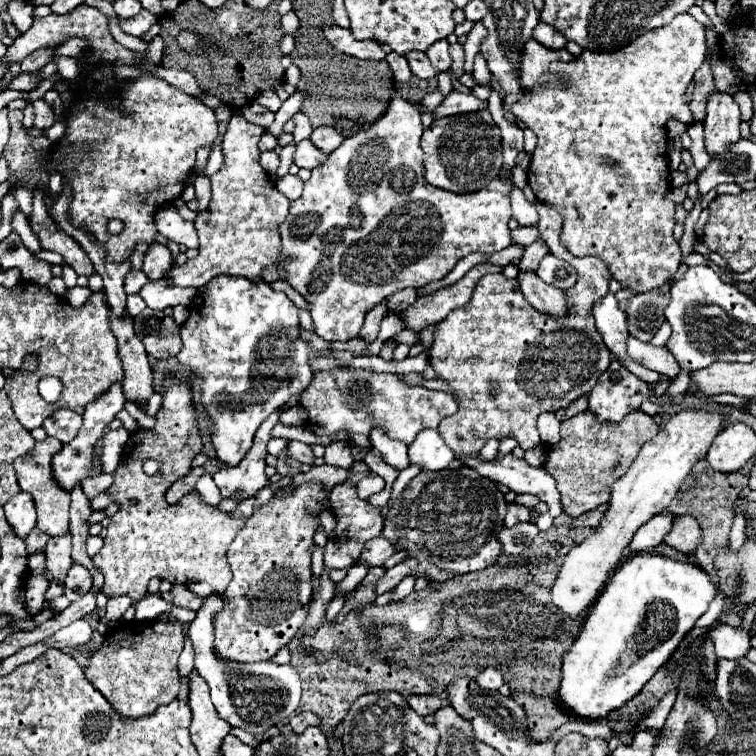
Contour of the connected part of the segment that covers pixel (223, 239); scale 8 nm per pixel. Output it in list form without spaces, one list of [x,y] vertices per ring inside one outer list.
[[[231,118],[223,136],[225,164],[211,176],[211,202],[197,214],[195,228],[199,234],[199,256],[185,266],[171,268],[169,276],[177,286],[201,288],[219,274],[243,276],[259,282],[267,266],[279,266],[281,234],[279,226],[289,214],[289,198],[283,196],[269,172],[259,164],[258,142],[264,128],[241,118]]]

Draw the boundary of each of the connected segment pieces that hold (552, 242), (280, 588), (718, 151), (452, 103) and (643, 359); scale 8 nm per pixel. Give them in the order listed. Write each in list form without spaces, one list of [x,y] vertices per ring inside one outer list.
[[[537,202],[537,210],[539,210],[539,232],[545,244],[551,248],[551,254],[563,258],[573,268],[577,268],[577,284],[565,292],[569,304],[569,316],[557,320],[547,314],[539,314],[523,298],[517,278],[505,278],[503,274],[487,274],[477,282],[473,290],[473,298],[467,306],[453,310],[451,314],[447,314],[443,322],[435,324],[435,336],[429,348],[431,366],[435,368],[439,378],[449,382],[449,386],[459,398],[457,414],[445,418],[439,424],[439,434],[455,454],[475,454],[485,446],[487,440],[491,438],[503,440],[509,436],[515,438],[519,448],[523,450],[531,450],[539,446],[541,438],[537,430],[537,416],[545,410],[565,408],[579,396],[589,394],[599,374],[607,370],[607,366],[611,364],[611,352],[607,350],[603,338],[599,338],[591,314],[593,302],[597,302],[609,292],[611,272],[599,258],[591,258],[591,256],[575,258],[573,254],[569,254],[569,250],[559,242],[561,216],[553,208],[547,208],[545,204],[539,202]]]
[[[307,482],[307,484],[303,484],[303,486],[299,486],[295,492],[291,492],[289,496],[285,496],[285,498],[271,498],[271,502],[267,504],[267,506],[261,506],[261,508],[257,508],[255,512],[253,512],[253,516],[247,520],[247,524],[243,526],[243,530],[239,530],[239,534],[235,536],[235,540],[233,540],[233,544],[231,544],[231,548],[229,548],[229,552],[227,552],[227,558],[229,558],[229,564],[231,564],[231,572],[233,572],[233,580],[231,580],[231,584],[227,586],[227,590],[223,592],[223,596],[225,596],[225,608],[215,616],[215,652],[221,656],[221,658],[225,658],[225,660],[237,660],[237,662],[259,662],[259,660],[269,660],[277,650],[281,650],[293,636],[295,636],[295,632],[299,630],[299,626],[305,622],[305,618],[307,618],[307,610],[309,610],[309,600],[311,600],[311,550],[313,550],[313,532],[315,532],[315,528],[319,526],[319,518],[317,518],[317,512],[323,508],[323,506],[327,506],[327,508],[331,508],[329,506],[329,502],[327,502],[327,494],[323,494],[321,492],[321,486],[317,484],[317,482]]]
[[[715,90],[707,102],[707,118],[703,122],[707,154],[723,158],[729,146],[741,140],[739,124],[739,106],[729,94]]]
[[[451,92],[445,96],[445,100],[433,110],[429,112],[433,116],[433,120],[443,118],[443,116],[453,116],[459,114],[459,110],[481,110],[487,108],[487,102],[475,98],[473,94],[463,94],[463,92]]]
[[[629,336],[627,338],[627,354],[631,360],[647,366],[649,370],[665,374],[667,378],[675,378],[679,374],[679,364],[667,348],[657,348],[649,342],[637,340],[635,336]]]

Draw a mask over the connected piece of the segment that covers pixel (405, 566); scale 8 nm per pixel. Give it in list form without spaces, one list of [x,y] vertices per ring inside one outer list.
[[[407,558],[405,562],[401,562],[401,564],[397,564],[397,566],[389,568],[389,570],[385,572],[385,576],[379,580],[377,594],[383,594],[383,592],[387,592],[387,590],[395,588],[395,586],[401,582],[401,578],[409,576],[411,572],[415,572],[415,570],[417,570],[417,566],[419,566],[417,558]]]

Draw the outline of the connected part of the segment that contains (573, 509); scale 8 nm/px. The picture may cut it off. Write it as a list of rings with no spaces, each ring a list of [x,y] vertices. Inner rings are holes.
[[[641,408],[627,414],[627,418],[623,418],[621,422],[599,422],[599,418],[595,418],[595,414],[591,414],[591,410],[585,410],[573,418],[567,418],[561,424],[561,440],[557,444],[549,446],[549,454],[547,454],[547,460],[543,464],[543,468],[557,480],[557,490],[561,492],[561,504],[563,504],[565,514],[575,518],[583,512],[597,508],[599,504],[605,504],[611,496],[613,482],[617,478],[621,478],[623,472],[629,470],[629,466],[635,460],[635,456],[639,454],[641,446],[647,440],[651,440],[657,432],[659,432],[659,426]],[[623,430],[639,430],[639,434],[627,434],[627,438],[623,438]]]

